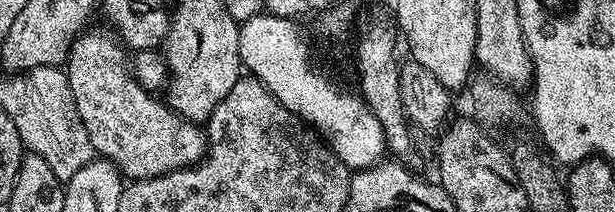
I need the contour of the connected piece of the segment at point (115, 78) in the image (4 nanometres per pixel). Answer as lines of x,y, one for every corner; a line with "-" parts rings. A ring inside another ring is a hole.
83,31
72,42
64,71
68,86
72,86
72,98
76,102
80,122
84,122
84,130
88,130
88,138
95,153
103,160
110,160
123,177
131,181
156,178
181,168
193,168
206,154
205,131
195,121
185,120
155,93
146,92
144,86
138,84
138,79
128,63
127,49
113,31
90,31

